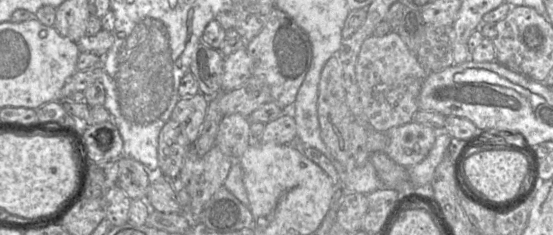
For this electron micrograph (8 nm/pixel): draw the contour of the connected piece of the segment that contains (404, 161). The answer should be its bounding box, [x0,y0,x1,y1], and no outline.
[384,121,437,168]

